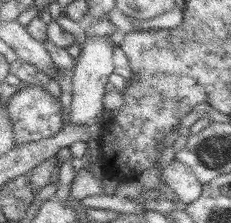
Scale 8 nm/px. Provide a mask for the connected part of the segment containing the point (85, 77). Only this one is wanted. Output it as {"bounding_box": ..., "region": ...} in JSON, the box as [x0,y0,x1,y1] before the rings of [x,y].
{"bounding_box":[68,36,112,125],"region":[[[103,36],[85,37],[82,48],[76,57],[76,63],[72,67],[71,80],[71,100],[68,110],[68,122],[74,125],[84,125],[92,122],[99,116],[102,108],[102,94],[104,85],[108,82],[109,74],[112,74],[112,43]]]}

